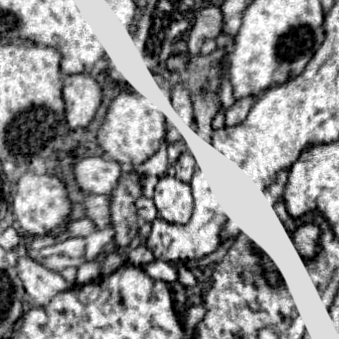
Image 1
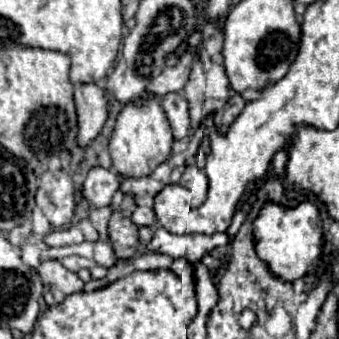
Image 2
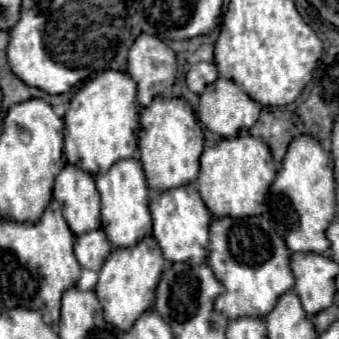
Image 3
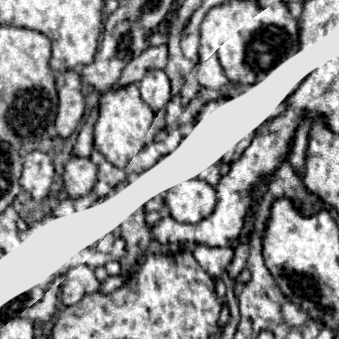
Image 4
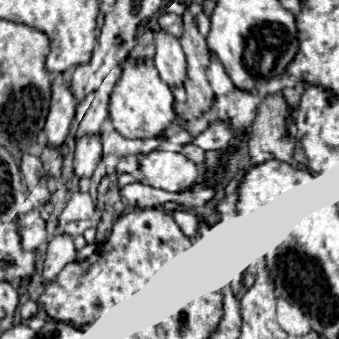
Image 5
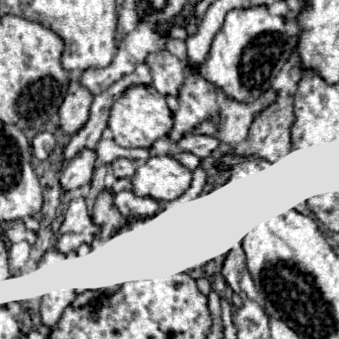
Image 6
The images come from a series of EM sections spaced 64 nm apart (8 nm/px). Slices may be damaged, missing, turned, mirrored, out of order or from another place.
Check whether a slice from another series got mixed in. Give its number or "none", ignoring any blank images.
3

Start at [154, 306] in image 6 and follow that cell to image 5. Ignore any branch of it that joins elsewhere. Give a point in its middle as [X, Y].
[132, 286]

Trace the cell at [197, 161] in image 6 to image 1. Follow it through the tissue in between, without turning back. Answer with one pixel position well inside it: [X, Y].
[185, 167]

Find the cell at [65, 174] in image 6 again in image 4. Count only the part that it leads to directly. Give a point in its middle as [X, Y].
[80, 176]

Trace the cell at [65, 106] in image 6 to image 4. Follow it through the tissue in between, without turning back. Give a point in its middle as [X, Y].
[71, 95]

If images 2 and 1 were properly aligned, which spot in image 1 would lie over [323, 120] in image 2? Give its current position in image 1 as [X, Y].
[327, 128]

